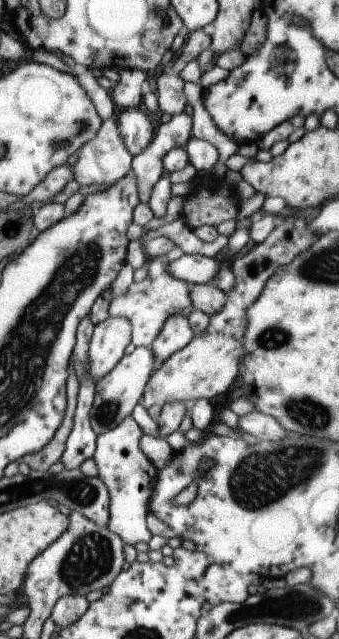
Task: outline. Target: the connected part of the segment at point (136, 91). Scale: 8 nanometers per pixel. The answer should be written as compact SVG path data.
M126 68L119 72L119 82L110 93L114 104L122 110L143 107L142 84L151 75L138 68Z

